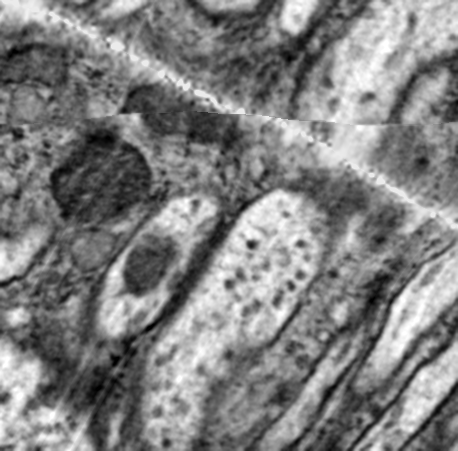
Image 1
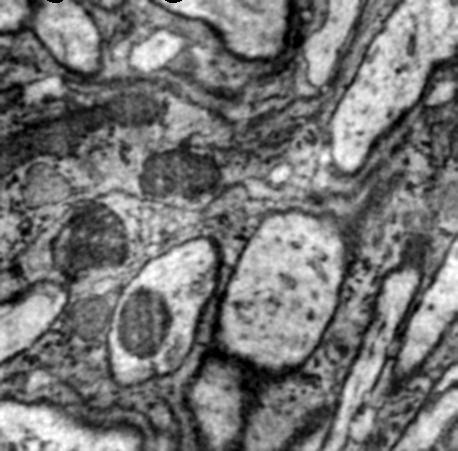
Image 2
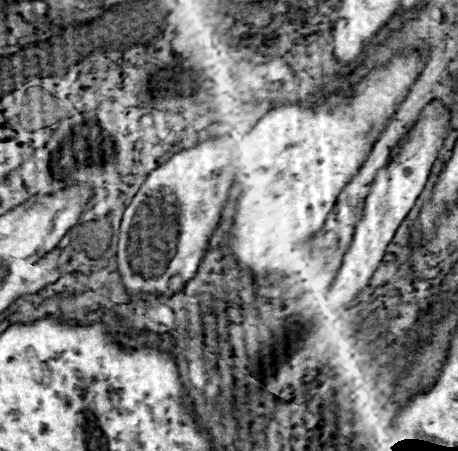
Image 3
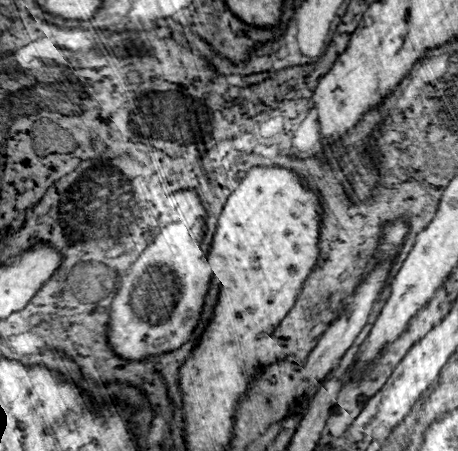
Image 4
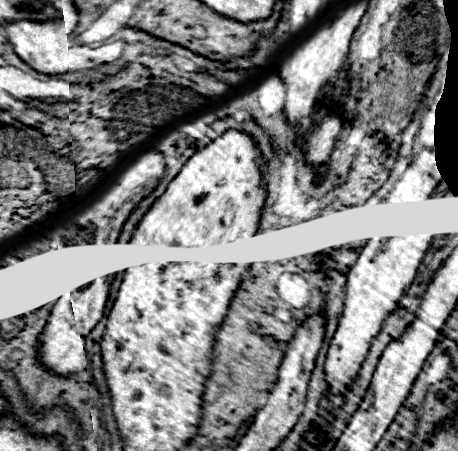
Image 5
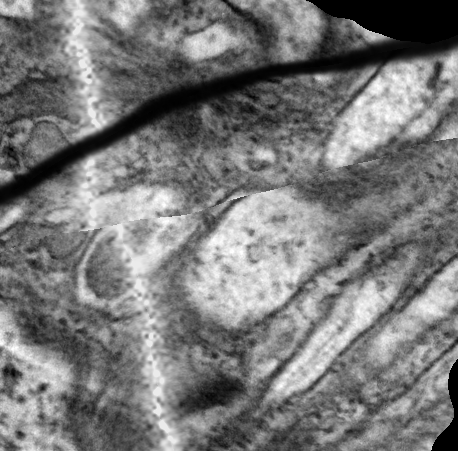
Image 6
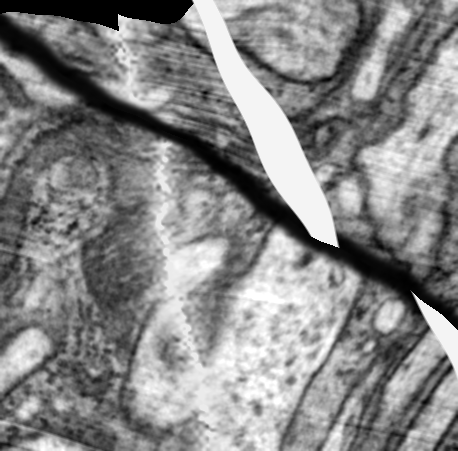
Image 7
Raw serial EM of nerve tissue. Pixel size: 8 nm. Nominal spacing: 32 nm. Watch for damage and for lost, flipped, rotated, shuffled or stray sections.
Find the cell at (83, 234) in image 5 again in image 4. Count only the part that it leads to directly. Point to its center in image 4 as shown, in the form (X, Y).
(160, 307)

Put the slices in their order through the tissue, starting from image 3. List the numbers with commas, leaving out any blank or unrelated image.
3, 6, 2, 4, 1, 5, 7

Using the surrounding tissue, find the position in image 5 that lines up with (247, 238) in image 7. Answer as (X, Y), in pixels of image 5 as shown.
(165, 163)

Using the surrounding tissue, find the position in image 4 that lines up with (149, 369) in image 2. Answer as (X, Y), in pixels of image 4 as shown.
(158, 340)

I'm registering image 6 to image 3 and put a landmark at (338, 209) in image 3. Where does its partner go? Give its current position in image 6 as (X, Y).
(303, 296)

